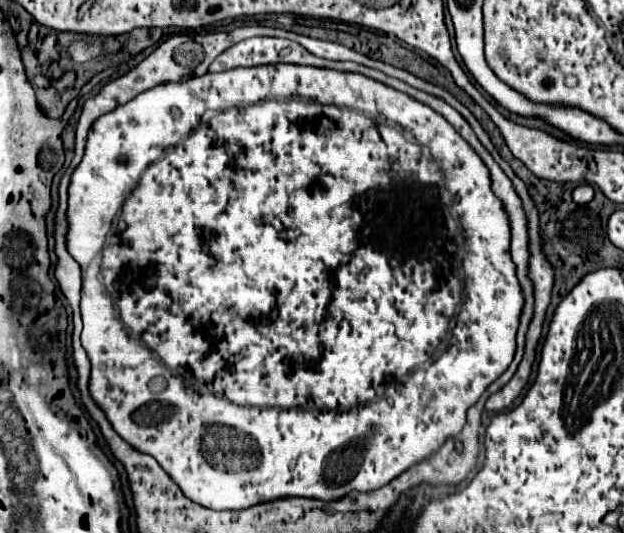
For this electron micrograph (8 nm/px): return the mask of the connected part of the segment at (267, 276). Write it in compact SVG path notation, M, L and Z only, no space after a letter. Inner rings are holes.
M275 63L275 65L261 65L261 67L237 67L237 69L229 69L229 71L221 71L221 73L205 73L205 75L201 75L201 77L191 77L191 79L187 79L187 81L179 81L179 83L159 83L159 85L157 85L157 87L153 87L153 89L151 89L151 91L145 91L145 93L143 93L143 95L137 95L137 97L135 97L135 99L131 99L131 101L129 101L129 103L125 103L125 105L121 105L121 107L117 107L117 109L113 109L113 111L109 111L109 113L105 113L105 115L101 115L101 117L99 117L99 119L97 119L97 121L95 121L95 123L93 123L93 127L91 127L91 131L89 131L89 137L87 137L87 147L85 147L85 155L83 155L83 159L81 159L81 163L79 163L79 165L77 165L77 169L75 169L75 171L73 171L73 175L71 175L71 183L69 183L69 209L67 209L67 235L65 235L65 237L67 237L67 251L69 251L69 253L71 253L71 257L73 257L73 259L75 259L75 261L77 261L77 263L79 263L79 265L80 265L80 266L81 266L81 269L82 269L82 282L83 282L83 274L84 274L84 271L85 271L85 270L86 270L86 269L87 269L87 268L88 268L88 266L89 266L89 265L90 265L90 264L91 264L91 263L92 263L92 261L91 261L91 259L93 259L93 257L95 257L95 253L97 253L97 251L101 251L101 255L103 255L103 261L101 261L101 271L99 271L99 281L101 281L101 285L103 285L103 287L105 287L105 292L104 292L104 291L103 291L103 290L102 290L102 291L100 291L100 288L98 288L98 286L96 286L96 285L90 285L90 293L87 293L87 292L85 292L85 290L84 290L84 288L82 288L82 289L81 289L81 301L80 301L80 310L81 310L81 318L82 318L82 322L83 322L83 331L81 331L81 345L83 345L83 349L85 349L85 353L87 353L87 357L89 357L89 361L91 361L91 377L89 377L89 395L91 395L91 399L93 399L93 401L95 401L95 405L97 405L97 407L99 407L99 409L101 409L101 411L103 411L103 413L105 413L105 417L107 417L107 419L109 419L109 423L111 423L111 425L113 425L113 429L115 429L115 431L117 431L117 433L119 433L119 435L121 435L121 437L123 437L123 439L125 439L125 441L127 441L127 443L129 443L129 445L131 445L131 447L135 447L135 449L137 449L137 451L139 451L139 453L145 453L145 455L151 455L151 457L153 457L153 459L155 459L155 461L157 461L157 463L159 463L159 465L161 465L161 469L163 469L163 471L165 471L165 473L167 473L167 475L169 475L169 477L171 477L171 479L173 479L173 481L175 481L175 483L177 483L177 485L179 485L179 487L181 487L181 491L183 491L183 495L185 495L185 497L187 497L187 499L191 499L191 501L193 501L193 503L197 503L197 505L203 505L203 507L207 507L207 509L219 509L219 511L221 511L221 509L227 509L227 511L241 511L241 509L249 509L249 507L253 507L253 505L259 505L259 503L271 503L271 501L277 501L277 499L283 499L283 497L307 497L307 499L319 499L319 501L339 501L339 499L343 499L343 497L345 497L345 495L349 495L349 493L351 493L351 491L375 491L375 489L381 489L381 487L385 487L385 485L387 485L387 483L391 483L391 481L393 481L393 479L395 479L395 477L397 477L397 475L401 475L401 473L403 473L403 471L407 471L407 469L409 469L409 467L413 467L413 465L417 465L417 463L421 463L421 461L425 461L425 459L429 459L429 457L433 457L433 455L435 455L435 453L437 453L437 451L439 451L439 449L441 449L441 447L443 447L443 443L445 443L445 441L447 441L447 439L453 439L453 437L457 437L457 435L459 435L459 433L461 433L461 429L463 429L463 425L465 425L465 413L467 413L467 409L469 409L469 407L473 407L473 403L477 403L477 399L479 399L479 397L481 397L481 395L483 395L483 391L485 391L485 389L487 389L487 387L489 387L489 385L491 385L491 383L493 383L493 381L495 381L495 379L497 379L497 375L501 375L501 373L505 373L505 369L507 369L507 367L509 367L509 363L511 363L511 361L513 361L513 355L515 355L515 335L517 335L517 327L519 327L519 317L521 317L521 311L523 311L523 305L525 305L525 299L523 299L523 293L521 293L521 285L519 285L519 279L517 279L517 275L515 275L515 263L513 263L513 259L511 259L511 255L509 255L509 247L511 247L511 225L509 225L509 215L507 215L507 211L505 211L505 205L503 205L503 201L501 201L501 199L499 199L499 197L497 197L497 195L495 195L495 193L493 193L493 189L491 189L491 175L489 175L489 169L487 169L487 167L485 167L485 163L483 163L483 161L481 161L481 157L479 157L479 155L477 155L477 153L475 153L475 151L473 151L473 147L469 147L469 143L465 143L465 139L463 139L463 137L461 137L461 135L459 135L459 133L457 133L457 131L455 131L455 127L453 127L453 125L449 125L449 123L447 123L447 121L445 121L445 119L443 119L443 117L441 117L441 115L439 115L439 113L437 113L437 111L433 111L433 109L431 109L431 107L429 107L429 105L425 105L425 103L417 103L417 99L413 99L413 97L409 97L409 95L407 95L407 93L401 93L401 91L397 91L397 89L393 89L393 87L389 87L389 85L385 85L385 83L379 83L379 81L375 81L375 79L371 79L371 77L365 77L365 75L361 75L361 73L349 73L349 71L335 71L335 69L323 69L323 67L301 67L301 65L293 65L293 63ZM229 103L251 103L251 105L241 105L241 107L229 107ZM207 109L217 109L217 111L213 111L213 117L211 117L211 119L207 119L207 121L205 121L205 125L203 125L203 129L195 129L195 127L193 127L193 123L197 123L197 119L199 119L199 123L201 123L201 115L203 115L203 113L205 113L205 111L207 111ZM115 213L117 213L117 219L119 219L119 221L117 221L117 225L115 225L115 229L113 229L113 235L109 235L109 243L107 243L107 245L105 245L105 235L107 235L107 233L109 233L109 229L111 229L111 221L113 221L113 217L115 217ZM447 225L461 225L461 227L463 227L463 229L465 229L465 245L467 245L467 251L469 251L469 253L467 253L467 259L465 259L465 261L463 261L463 263L459 263L459 257L457 257L457 255L449 255L449 253L447 253L447 251L445 251L445 247L443 247L443 229L449 229L449 227L447 227ZM465 307L473 307L473 319L469 319L469 315L465 315ZM129 335L133 335L133 339L137 339L137 341L141 341L141 343L143 343L143 345L147 345L147 347L149 347L149 349L151 349L151 351L153 351L153 353L155 353L155 355L157 355L157 357L159 357L159 359L161 359L161 361L163 361L163 363L165 363L165 365L167 365L167 367L161 367L161 363L157 363L157 359L153 359L153 355L149 355L149 351L145 351L145 347L141 347L141 343L137 343L137 341L133 341L133 339L131 339L131 337L129 337ZM445 343L447 343L447 347L445 347L445 349L443 349L443 353L441 353L441 355L439 355L439 357L437 357L437 359L435 359L435 361L431 361L431 367L417 367L417 365L425 365L425 363L427 363L427 361L429 361L429 359L433 359L433 355L435 355L435 353L437 353L437 351L439 351L439 349L441 349L441 347L443 347L443 345L445 345ZM155 377L163 377L163 379L165 379L165 381L167 381L167 387L165 387L165 389L161 389L161 391L155 391L155 389L151 389L151 379L155 379ZM215 397L225 397L225 399L227 399L227 401L229 401L229 403L235 403L235 405L239 405L239 407L257 407L257 409L279 409L279 413L281 413L281 411L283 411L283 413L281 413L281 417L279 417L279 415L277 415L277 419L251 419L251 421L249 421L249 419L219 419L219 415L211 415L211 417L209 417L209 415L207 415L207 417L201 417L201 411L203 411L203 407L201 407L201 403L213 403L213 401L217 401L217 399L215 399Z

